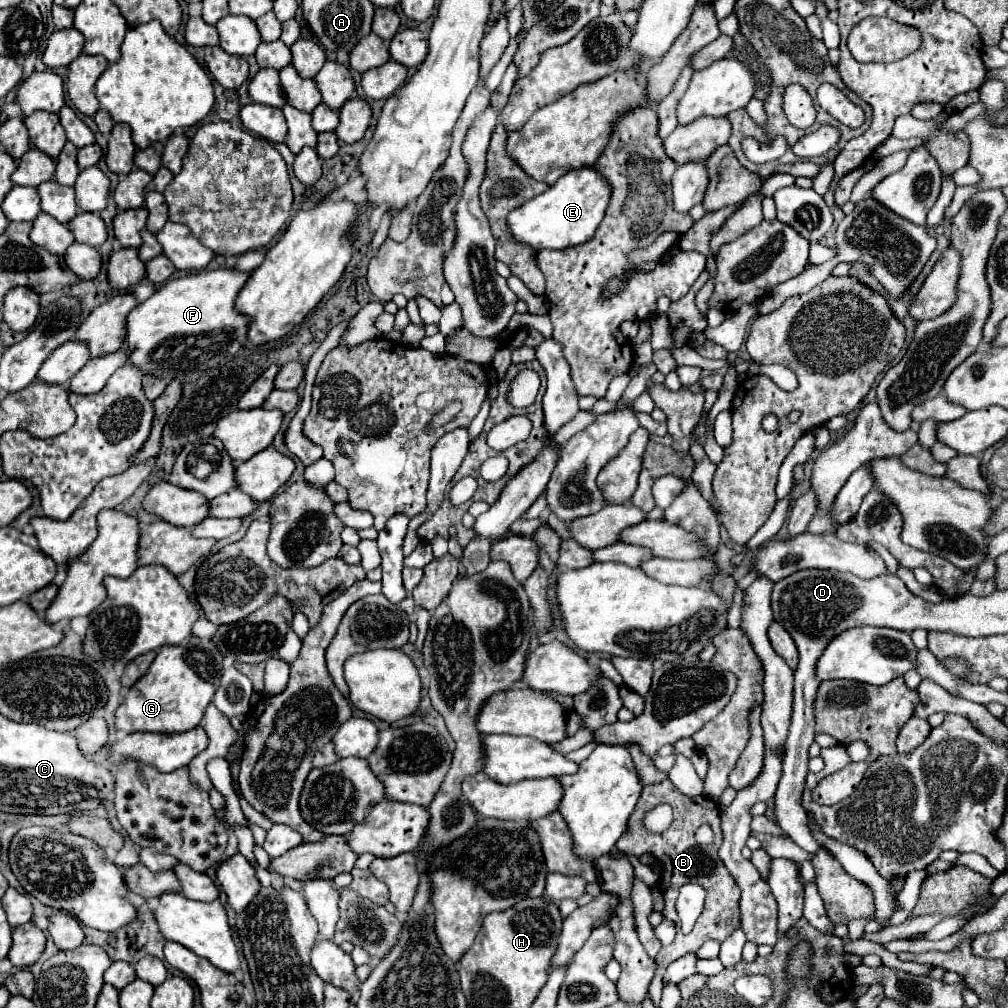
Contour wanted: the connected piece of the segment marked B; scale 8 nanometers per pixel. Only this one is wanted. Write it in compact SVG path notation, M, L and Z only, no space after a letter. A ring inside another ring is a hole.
M665 779L661 783L655 783L655 785L647 785L643 789L639 805L635 807L635 815L631 815L627 831L617 841L617 849L627 853L627 855L639 855L643 851L649 851L649 853L655 855L655 859L661 865L659 889L661 889L663 897L677 897L677 889L687 885L687 883L697 883L697 885L705 887L705 891L707 891L705 909L699 915L693 931L689 935L677 935L675 941L669 947L663 947L661 953L655 957L655 961L661 969L665 969L669 963L683 957L685 953L695 953L709 939L715 939L715 941L723 943L735 929L739 929L739 885L735 883L735 879L731 877L731 873L727 871L727 867L723 865L723 861L717 855L719 841L721 841L721 829L719 829L719 807L717 807L717 803L713 803L705 795L687 797L669 779ZM661 803L671 805L673 823L663 833L647 831L643 827L643 819L653 807L657 807ZM703 823L707 823L713 829L715 841L711 845L699 845L697 839L695 839L695 831Z

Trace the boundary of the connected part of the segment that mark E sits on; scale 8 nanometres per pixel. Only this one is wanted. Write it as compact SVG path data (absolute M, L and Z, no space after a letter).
M583 165L579 169L571 169L545 193L533 197L531 201L515 209L507 217L507 223L515 241L527 243L537 251L545 247L567 249L581 245L593 237L609 205L609 199L611 199L611 185L607 183L607 179L595 167Z

